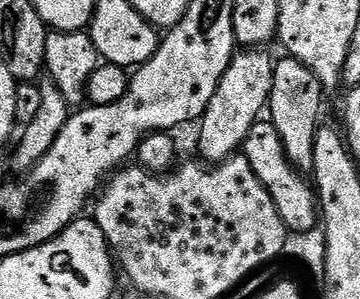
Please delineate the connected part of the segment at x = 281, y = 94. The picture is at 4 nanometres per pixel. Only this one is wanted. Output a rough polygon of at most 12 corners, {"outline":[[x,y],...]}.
{"outline":[[298,59],[274,65],[269,122],[290,164],[315,170],[322,83]]}

